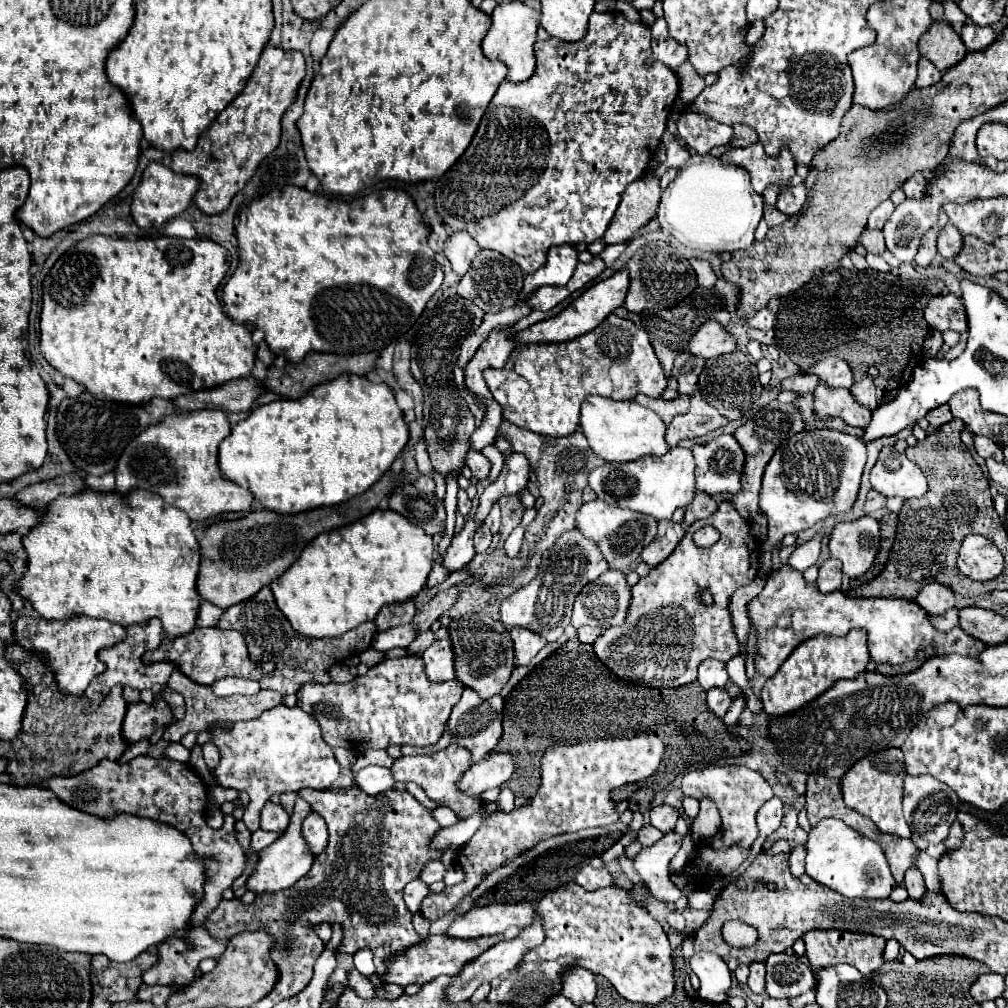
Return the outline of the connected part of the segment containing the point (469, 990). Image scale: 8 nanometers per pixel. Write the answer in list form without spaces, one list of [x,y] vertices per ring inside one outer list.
[[[537,914],[537,916],[535,916],[535,924],[533,924],[531,928],[525,928],[525,930],[519,934],[519,938],[515,938],[515,940],[503,940],[503,942],[495,944],[493,948],[489,948],[487,952],[483,952],[481,956],[477,956],[475,960],[471,960],[471,964],[465,964],[465,966],[463,966],[463,972],[459,972],[457,978],[447,986],[447,990],[445,990],[445,1000],[451,1002],[451,1004],[469,1000],[469,998],[473,996],[473,992],[475,992],[481,984],[491,982],[495,976],[501,976],[501,974],[505,974],[505,972],[509,972],[511,968],[515,968],[515,966],[521,962],[521,958],[523,958],[531,948],[537,948],[537,946],[543,942],[543,936],[545,936],[545,934],[543,934],[543,928],[541,928],[541,916]]]

